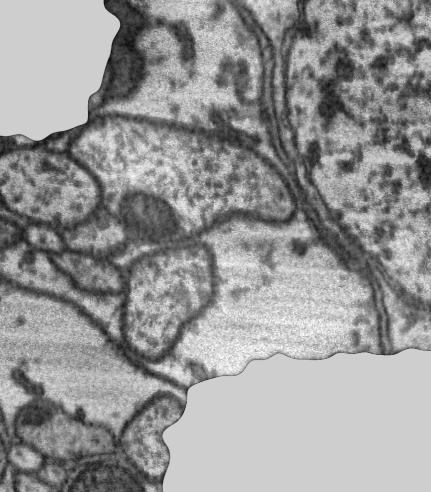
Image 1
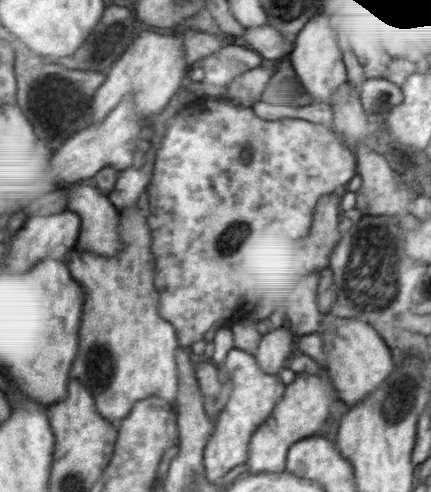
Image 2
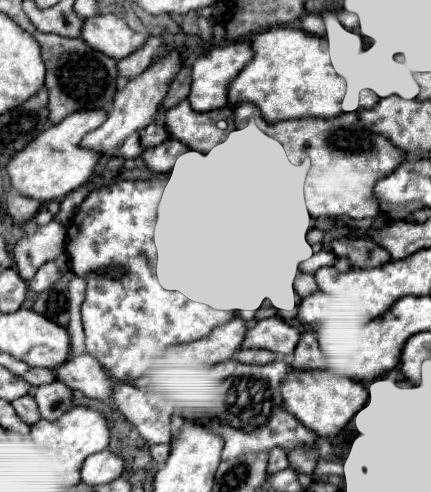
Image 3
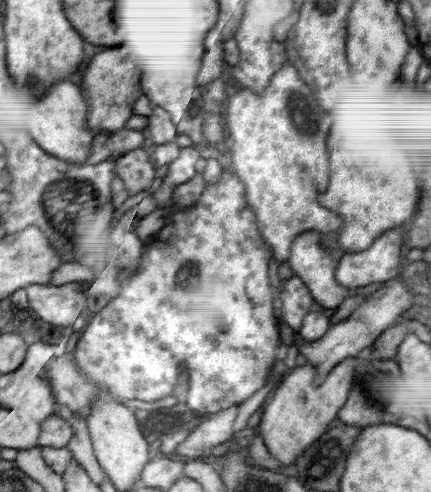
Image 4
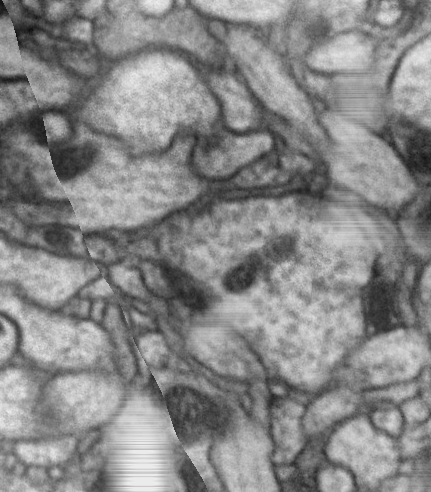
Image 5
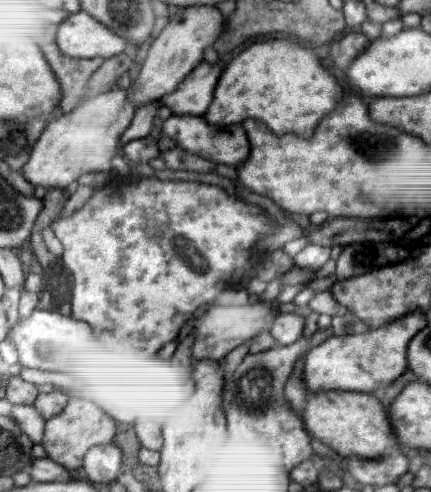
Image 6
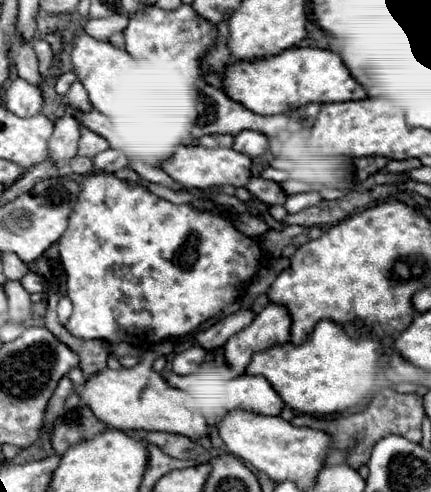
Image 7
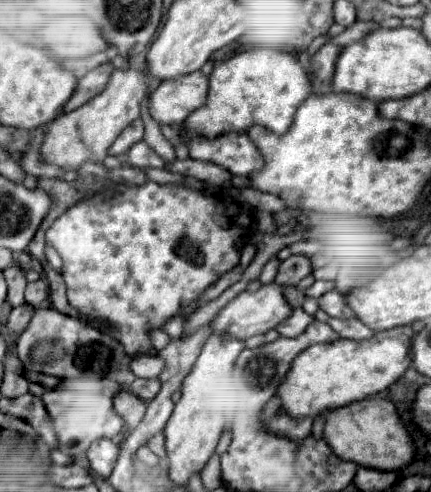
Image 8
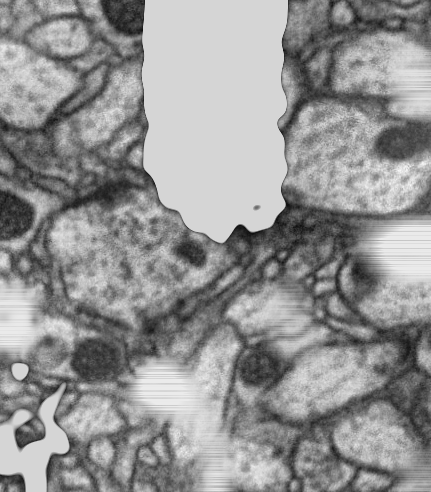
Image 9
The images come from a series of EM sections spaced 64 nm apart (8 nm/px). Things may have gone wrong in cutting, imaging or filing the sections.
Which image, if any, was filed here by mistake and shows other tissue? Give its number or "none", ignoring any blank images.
1

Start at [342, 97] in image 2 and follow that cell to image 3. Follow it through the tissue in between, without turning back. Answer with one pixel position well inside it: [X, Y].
[83, 373]

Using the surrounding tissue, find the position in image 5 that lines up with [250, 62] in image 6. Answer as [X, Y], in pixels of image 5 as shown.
[187, 79]

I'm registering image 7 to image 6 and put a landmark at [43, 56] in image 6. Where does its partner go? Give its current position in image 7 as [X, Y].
[136, 490]

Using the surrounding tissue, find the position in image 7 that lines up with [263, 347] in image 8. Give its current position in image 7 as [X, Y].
[216, 134]

